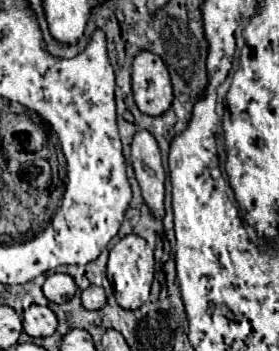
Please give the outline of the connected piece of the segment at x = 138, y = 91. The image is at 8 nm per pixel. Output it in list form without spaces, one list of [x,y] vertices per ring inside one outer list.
[[[141,50],[133,60],[133,96],[141,112],[149,116],[163,114],[173,100],[171,78],[163,60],[149,52]]]

